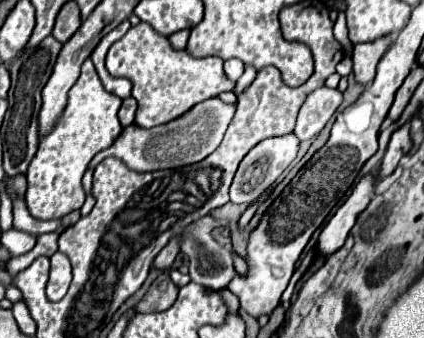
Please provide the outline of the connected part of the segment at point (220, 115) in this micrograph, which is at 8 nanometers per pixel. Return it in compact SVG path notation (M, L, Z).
M219 97L205 99L203 103L197 103L181 115L179 119L173 119L171 123L163 123L159 127L153 127L147 131L145 127L139 125L129 125L121 131L119 139L105 151L99 152L89 163L88 168L94 168L106 157L117 157L121 159L129 169L145 173L145 171L157 171L157 169L173 169L173 167L185 167L191 163L201 161L207 157L221 141L223 135L233 119L237 103L225 103Z

